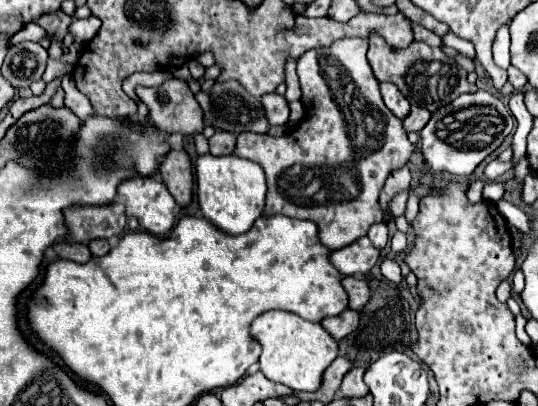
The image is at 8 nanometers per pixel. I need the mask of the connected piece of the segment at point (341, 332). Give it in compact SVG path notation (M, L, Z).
M345 310L343 314L339 316L333 316L333 318L325 318L321 322L321 326L335 338L335 340L341 340L345 336L349 336L351 332L357 330L357 324L359 324L359 312L353 312L353 310Z

